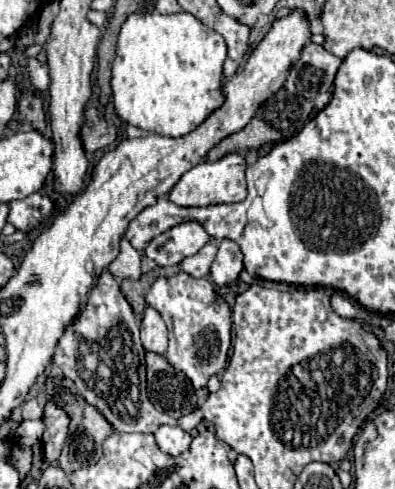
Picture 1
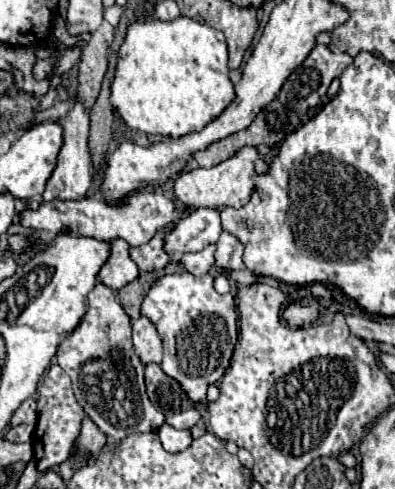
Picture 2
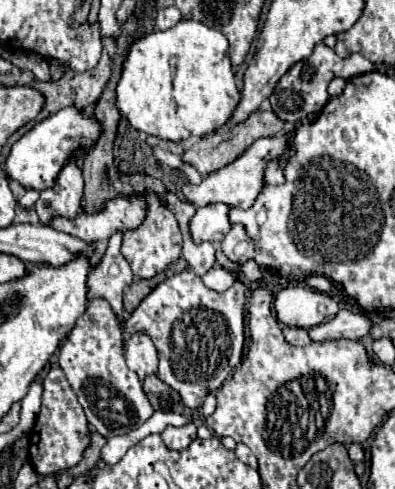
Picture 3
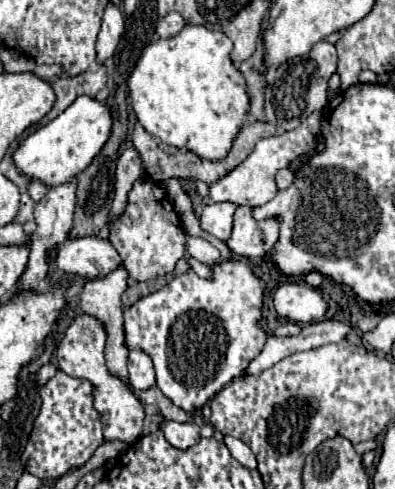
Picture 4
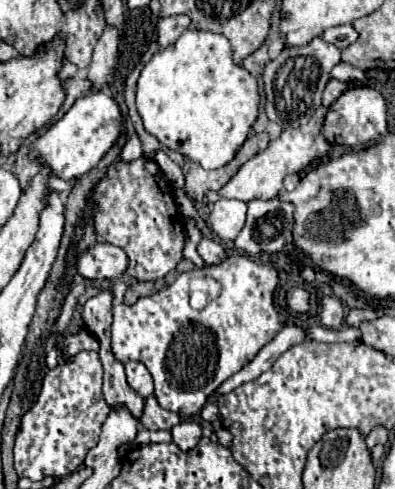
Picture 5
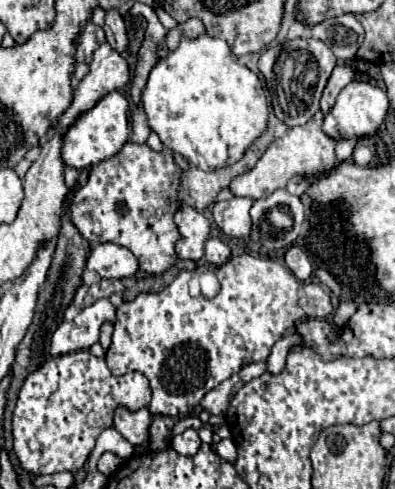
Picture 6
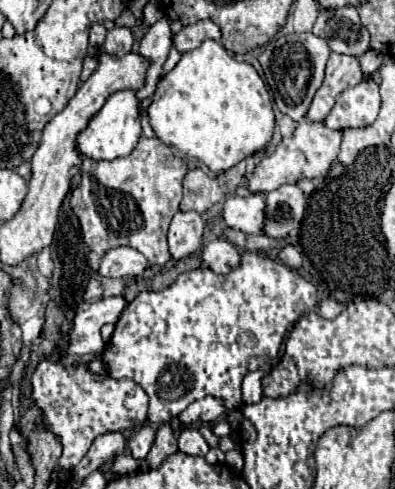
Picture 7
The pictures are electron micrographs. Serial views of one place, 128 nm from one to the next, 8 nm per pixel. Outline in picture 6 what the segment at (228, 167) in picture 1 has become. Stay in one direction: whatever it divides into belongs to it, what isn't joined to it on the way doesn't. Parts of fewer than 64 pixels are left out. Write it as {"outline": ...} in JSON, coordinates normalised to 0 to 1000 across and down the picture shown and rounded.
{"outline":[[[805,225],[780,245],[780,254],[734,262],[714,282],[699,282],[633,352],[618,352],[587,368],[582,393],[592,401],[628,401],[628,405],[648,409],[648,405],[684,401],[704,384],[719,384],[724,372],[749,356],[800,360],[800,356],[841,348],[856,335],[851,319],[846,319],[846,294],[851,290],[815,270],[815,241],[820,241],[820,233]]]}

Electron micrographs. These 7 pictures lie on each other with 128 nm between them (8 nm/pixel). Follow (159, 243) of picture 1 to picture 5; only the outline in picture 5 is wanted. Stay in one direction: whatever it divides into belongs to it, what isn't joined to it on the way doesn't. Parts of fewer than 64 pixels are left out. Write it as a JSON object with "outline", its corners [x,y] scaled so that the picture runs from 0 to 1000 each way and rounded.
{"outline":[[[552,409],[532,429],[532,466],[557,491],[577,495],[603,483],[623,450],[623,413],[608,409]]]}

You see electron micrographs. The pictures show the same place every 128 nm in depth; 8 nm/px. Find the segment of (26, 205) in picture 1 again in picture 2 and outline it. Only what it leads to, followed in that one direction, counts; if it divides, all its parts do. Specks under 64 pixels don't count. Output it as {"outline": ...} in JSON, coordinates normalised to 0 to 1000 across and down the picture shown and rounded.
{"outline":[[[354,389],[334,401],[324,401],[309,421],[289,421],[289,425],[243,401],[208,405],[208,409],[167,409],[167,413],[162,409],[106,413],[91,429],[61,425],[51,434],[51,458],[66,466],[81,466],[81,470],[122,470],[132,479],[177,470],[177,479],[187,479],[187,483],[233,483],[248,491],[309,487],[329,503],[359,503],[375,491],[385,491],[385,483],[395,474],[405,474],[410,466],[441,462],[451,450],[461,450],[481,434],[491,434],[491,425],[456,417],[451,409],[425,405],[410,393]]]}

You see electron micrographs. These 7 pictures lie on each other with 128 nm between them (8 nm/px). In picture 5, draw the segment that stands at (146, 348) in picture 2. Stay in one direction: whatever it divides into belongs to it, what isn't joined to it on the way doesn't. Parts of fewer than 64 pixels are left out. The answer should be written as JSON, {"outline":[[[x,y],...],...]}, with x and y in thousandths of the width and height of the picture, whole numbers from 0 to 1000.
{"outline":[[[329,736],[329,740],[319,744],[319,769],[324,769],[324,785],[329,785],[359,814],[375,814],[380,806],[390,806],[385,769],[380,769],[375,753],[365,753],[365,744],[354,744],[349,736]]]}

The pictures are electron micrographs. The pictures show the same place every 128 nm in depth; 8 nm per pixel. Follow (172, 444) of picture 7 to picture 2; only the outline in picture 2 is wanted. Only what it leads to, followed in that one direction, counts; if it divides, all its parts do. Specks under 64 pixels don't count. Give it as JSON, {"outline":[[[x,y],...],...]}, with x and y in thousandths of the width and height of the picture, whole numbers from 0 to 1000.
{"outline":[[[405,744],[370,748],[370,798],[380,822],[420,851],[456,843],[481,826],[466,793],[456,793],[456,785],[405,753]]]}

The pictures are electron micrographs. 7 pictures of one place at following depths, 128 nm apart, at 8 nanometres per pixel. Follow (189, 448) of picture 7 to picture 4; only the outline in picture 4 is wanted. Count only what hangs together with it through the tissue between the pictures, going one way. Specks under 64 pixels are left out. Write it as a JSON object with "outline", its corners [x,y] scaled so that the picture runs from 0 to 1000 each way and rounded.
{"outline":[[[420,863],[410,883],[415,896],[451,920],[476,920],[506,900],[506,875],[491,863]]]}

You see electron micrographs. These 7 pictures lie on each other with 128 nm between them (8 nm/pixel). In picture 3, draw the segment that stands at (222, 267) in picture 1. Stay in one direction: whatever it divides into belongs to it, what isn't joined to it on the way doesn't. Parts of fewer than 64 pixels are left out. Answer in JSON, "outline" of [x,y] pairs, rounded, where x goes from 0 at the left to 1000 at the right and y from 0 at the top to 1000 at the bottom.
{"outline":[[[608,458],[587,462],[577,483],[557,495],[557,507],[572,519],[572,528],[597,540],[618,540],[623,532],[633,532],[643,524],[643,495],[623,479],[618,462],[608,462]]]}

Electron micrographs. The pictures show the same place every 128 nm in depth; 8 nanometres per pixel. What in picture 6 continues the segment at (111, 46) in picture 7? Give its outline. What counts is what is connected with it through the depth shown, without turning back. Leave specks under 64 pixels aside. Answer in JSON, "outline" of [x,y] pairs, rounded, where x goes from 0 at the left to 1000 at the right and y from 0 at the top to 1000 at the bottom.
{"outline":[[[268,20],[268,45],[263,45],[263,65],[268,65],[268,86],[299,102],[314,106],[324,78],[319,78],[319,57],[314,57],[314,41],[304,33],[299,20]]]}

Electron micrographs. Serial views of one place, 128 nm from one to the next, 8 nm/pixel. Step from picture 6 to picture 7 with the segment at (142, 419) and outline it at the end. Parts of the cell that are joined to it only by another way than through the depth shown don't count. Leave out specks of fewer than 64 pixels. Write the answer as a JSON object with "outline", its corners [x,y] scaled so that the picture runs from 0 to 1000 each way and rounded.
{"outline":[[[359,867],[354,875],[339,875],[329,883],[329,896],[324,896],[324,916],[329,916],[329,928],[349,941],[365,941],[385,904],[390,904],[390,875],[380,867]]]}

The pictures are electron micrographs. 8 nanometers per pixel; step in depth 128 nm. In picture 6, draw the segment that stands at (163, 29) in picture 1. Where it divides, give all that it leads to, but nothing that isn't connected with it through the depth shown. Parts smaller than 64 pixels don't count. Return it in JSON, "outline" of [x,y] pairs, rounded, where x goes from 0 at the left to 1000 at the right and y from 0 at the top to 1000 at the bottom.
{"outline":[[[511,70],[501,78],[461,78],[441,106],[425,106],[380,143],[375,168],[359,184],[359,217],[380,266],[390,266],[410,294],[446,315],[461,315],[481,337],[516,350],[552,348],[603,331],[623,303],[668,270],[678,245],[678,213],[668,180],[643,147],[608,135],[577,90],[557,78]]]}

